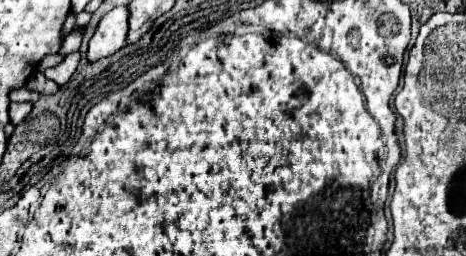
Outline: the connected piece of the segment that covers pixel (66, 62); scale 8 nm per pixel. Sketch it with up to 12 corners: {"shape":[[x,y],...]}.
{"shape":[[78,51],[46,69],[46,77],[64,85],[80,61]]}

